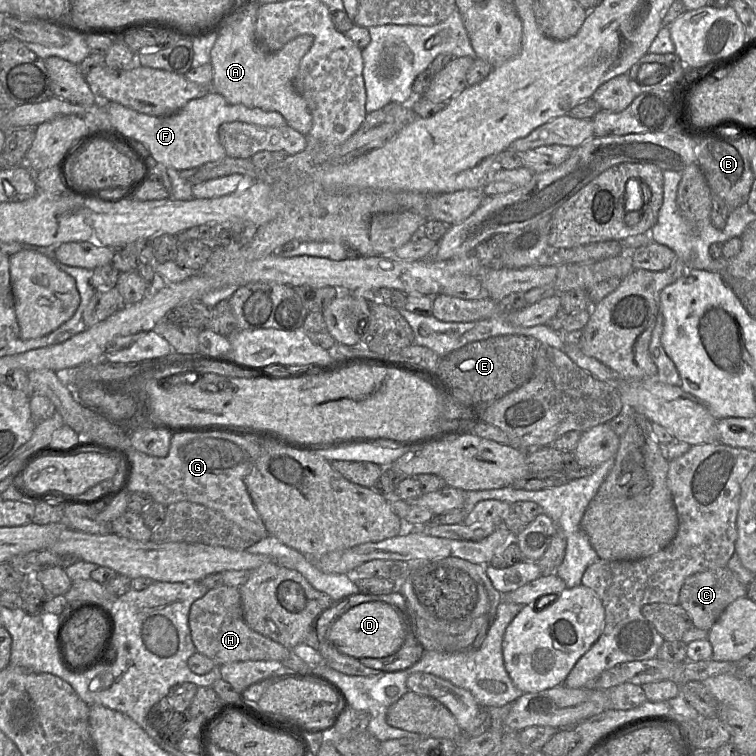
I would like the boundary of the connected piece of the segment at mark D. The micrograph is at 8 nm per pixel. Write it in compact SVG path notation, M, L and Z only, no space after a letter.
M375 600L358 604L339 616L329 628L329 641L341 653L362 658L383 658L397 652L406 638L405 623L389 603Z

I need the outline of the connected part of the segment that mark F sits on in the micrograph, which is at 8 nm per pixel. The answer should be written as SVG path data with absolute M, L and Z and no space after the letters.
M215 91L189 101L182 109L169 116L150 116L116 102L101 102L109 114L113 128L149 152L156 163L179 172L200 168L209 162L226 157L225 149L217 136L217 128L223 123L239 121L267 127L287 124L284 117L276 111L231 104Z

